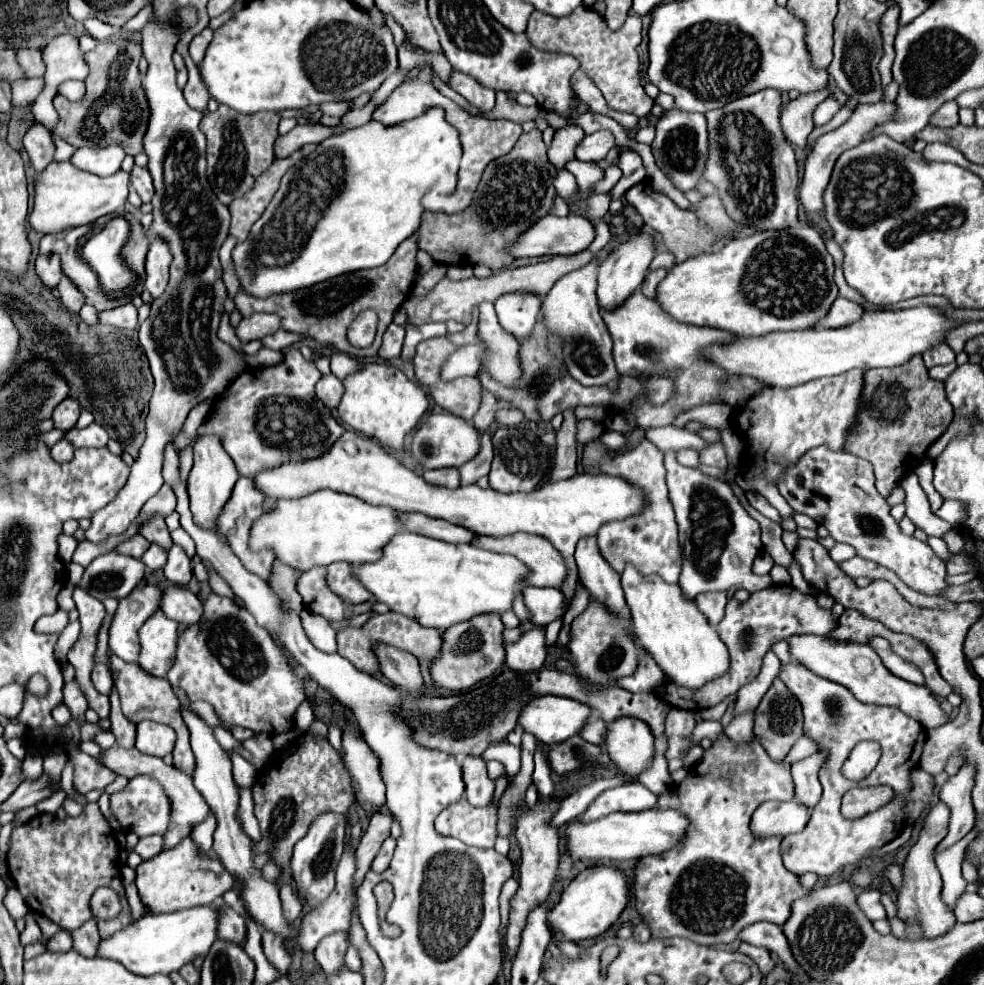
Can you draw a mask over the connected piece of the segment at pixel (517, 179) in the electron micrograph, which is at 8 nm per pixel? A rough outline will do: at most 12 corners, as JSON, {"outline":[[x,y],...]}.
{"outline":[[542,131],[486,167],[474,201],[424,213],[418,249],[446,265],[514,259],[550,213],[556,167]]}

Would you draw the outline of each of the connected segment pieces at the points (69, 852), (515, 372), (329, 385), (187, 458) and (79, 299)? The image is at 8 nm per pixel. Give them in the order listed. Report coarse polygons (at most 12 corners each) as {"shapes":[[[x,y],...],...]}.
{"shapes":[[[96,803],[16,827],[8,871],[26,905],[74,931],[98,887],[130,915],[114,829]],[[494,303],[480,305],[486,371],[502,385],[520,379],[518,341],[498,323]],[[324,375],[316,383],[316,397],[336,409],[344,385],[338,377]],[[192,445],[180,451],[180,473],[184,479],[192,469]],[[62,277],[58,283],[60,303],[78,313],[84,305],[82,293],[76,285]]]}

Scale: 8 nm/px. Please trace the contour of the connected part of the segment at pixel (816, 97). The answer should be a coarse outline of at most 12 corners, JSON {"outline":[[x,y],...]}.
{"outline":[[802,93],[782,109],[782,129],[790,143],[806,147],[814,129],[812,113],[828,95]]}

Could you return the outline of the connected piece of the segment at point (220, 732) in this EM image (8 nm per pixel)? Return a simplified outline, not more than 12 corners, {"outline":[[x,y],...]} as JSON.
{"outline":[[222,727],[213,731],[216,740],[226,751],[240,747],[229,731]]}

